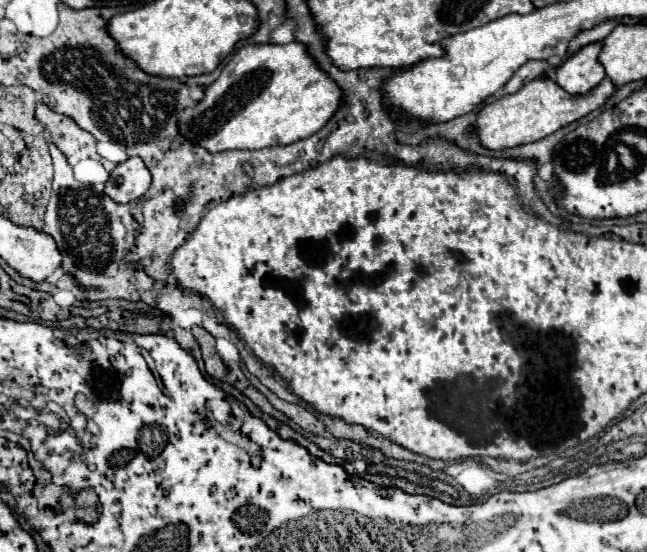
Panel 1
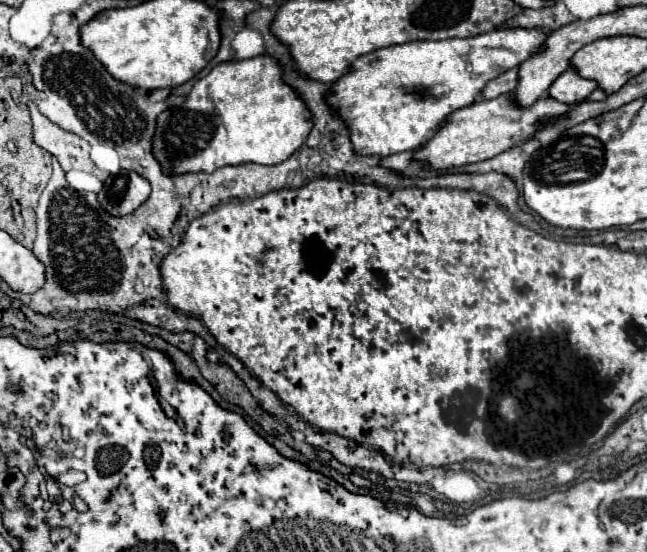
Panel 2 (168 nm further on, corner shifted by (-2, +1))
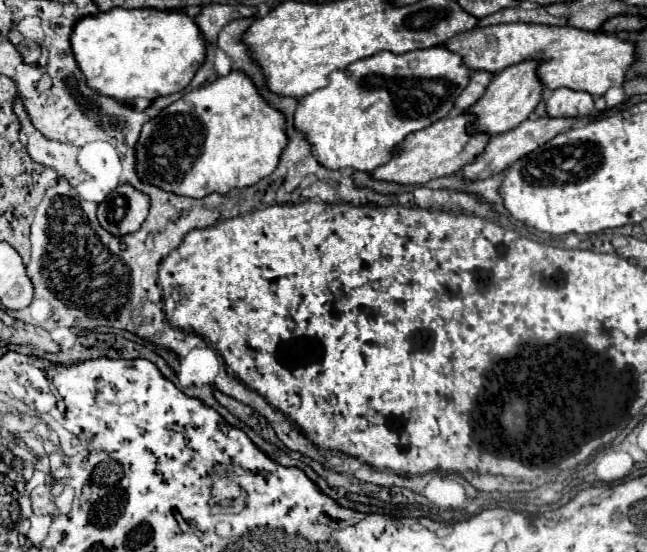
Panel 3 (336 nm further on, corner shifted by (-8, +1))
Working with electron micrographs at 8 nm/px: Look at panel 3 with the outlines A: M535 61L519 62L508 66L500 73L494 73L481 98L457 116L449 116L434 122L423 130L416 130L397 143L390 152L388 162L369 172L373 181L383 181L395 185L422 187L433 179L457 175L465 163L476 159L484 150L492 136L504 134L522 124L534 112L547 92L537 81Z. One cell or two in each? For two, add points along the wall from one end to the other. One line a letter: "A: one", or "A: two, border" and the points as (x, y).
A: two, border (464, 112), (472, 116), (465, 125), (465, 129), (471, 135), (486, 133), (490, 137)

